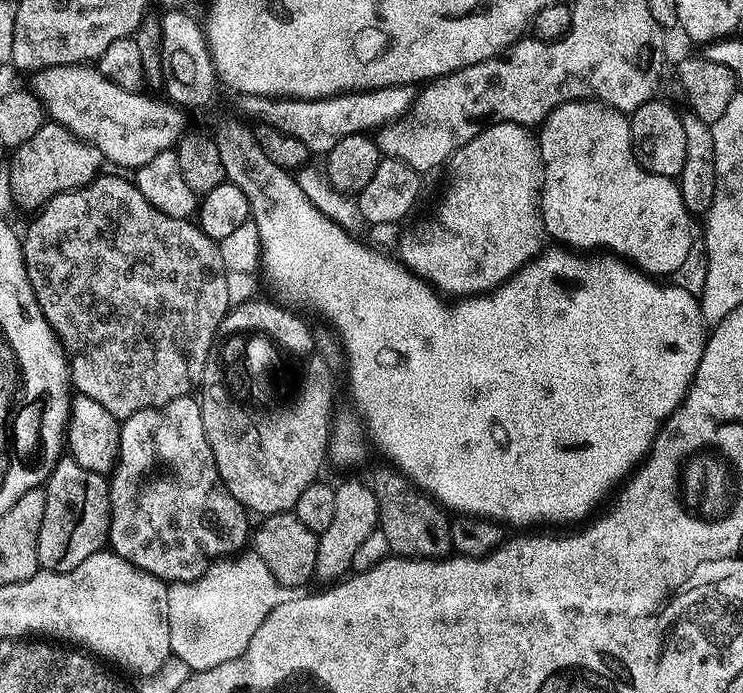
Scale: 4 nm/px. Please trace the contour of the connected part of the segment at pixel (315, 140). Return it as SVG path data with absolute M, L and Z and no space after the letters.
M399 84L385 88L371 88L368 92L341 92L339 96L327 96L321 100L295 100L290 96L258 96L251 101L256 120L274 126L298 142L306 142L309 153L326 154L355 132L371 133L393 120L401 120L412 108L418 92L413 85Z

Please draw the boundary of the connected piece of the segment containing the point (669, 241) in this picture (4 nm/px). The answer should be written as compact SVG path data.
M571 100L562 106L558 106L549 114L544 123L538 128L538 143L540 157L544 163L544 189L540 191L540 217L544 219L544 230L549 237L557 240L557 245L568 250L580 250L576 248L605 248L616 258L623 258L632 268L647 274L652 278L668 278L671 272L676 272L688 260L692 252L692 220L693 213L686 210L686 202L682 202L680 185L671 176L659 176L650 174L636 160L632 149L632 121L625 113L609 104L603 104L600 100Z

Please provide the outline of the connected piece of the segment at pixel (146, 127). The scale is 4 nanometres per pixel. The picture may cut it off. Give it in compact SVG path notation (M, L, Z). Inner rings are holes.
M67 64L66 66L56 66L47 68L39 73L40 88L38 95L46 109L47 115L57 124L65 124L76 136L83 137L84 140L91 141L102 150L105 161L109 165L117 164L117 169L135 170L141 168L150 158L157 154L169 151L179 141L185 131L185 113L177 105L171 102L150 100L146 96L140 96L139 91L131 92L114 82L106 80L100 73L99 67L83 66L79 64Z

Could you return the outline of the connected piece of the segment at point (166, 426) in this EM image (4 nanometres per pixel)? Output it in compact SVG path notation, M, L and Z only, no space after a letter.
M195 395L174 398L174 402L161 408L138 410L138 414L130 414L122 421L116 467L108 480L106 544L113 554L165 582L189 584L200 579L214 562L245 551L244 543L250 540L248 519L248 509L226 490L218 474L210 442L206 442L206 430L202 430L200 401Z

